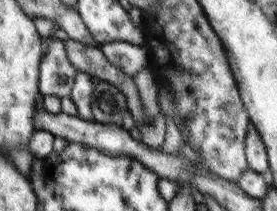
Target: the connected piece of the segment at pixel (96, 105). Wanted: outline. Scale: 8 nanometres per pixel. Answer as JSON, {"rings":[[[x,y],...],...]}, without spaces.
{"rings":[[[97,81],[91,97],[90,110],[94,113],[96,122],[122,125],[127,101],[125,94],[119,90],[119,87],[108,81]]]}

